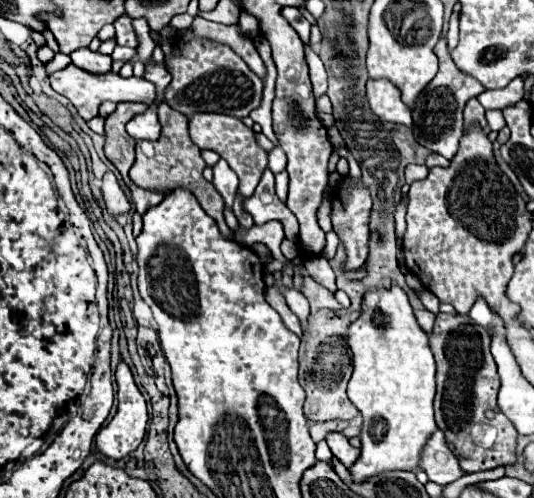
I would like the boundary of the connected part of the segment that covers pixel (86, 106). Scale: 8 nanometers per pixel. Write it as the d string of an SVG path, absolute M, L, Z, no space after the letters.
M70 63L68 67L64 67L62 71L56 71L50 75L50 85L56 93L64 95L70 99L70 103L76 107L78 115L84 119L84 121L90 121L92 117L98 115L98 107L104 103L104 101L114 101L114 103L120 103L120 101L142 101L142 103L148 103L152 105L154 103L154 97L156 97L156 91L154 91L154 85L146 79L138 79L138 77L122 77L118 73L88 73L84 69L78 69L74 63Z

